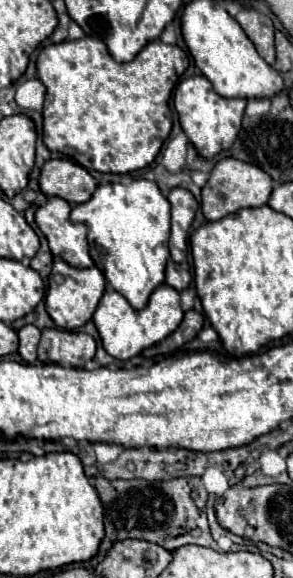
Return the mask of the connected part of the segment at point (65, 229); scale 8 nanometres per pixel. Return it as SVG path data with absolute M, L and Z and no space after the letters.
M48 198L48 202L36 210L36 224L38 224L40 232L46 236L54 256L62 258L64 262L68 262L74 268L90 268L94 264L88 254L88 240L86 240L88 230L86 230L86 226L70 222L70 204L66 200Z

